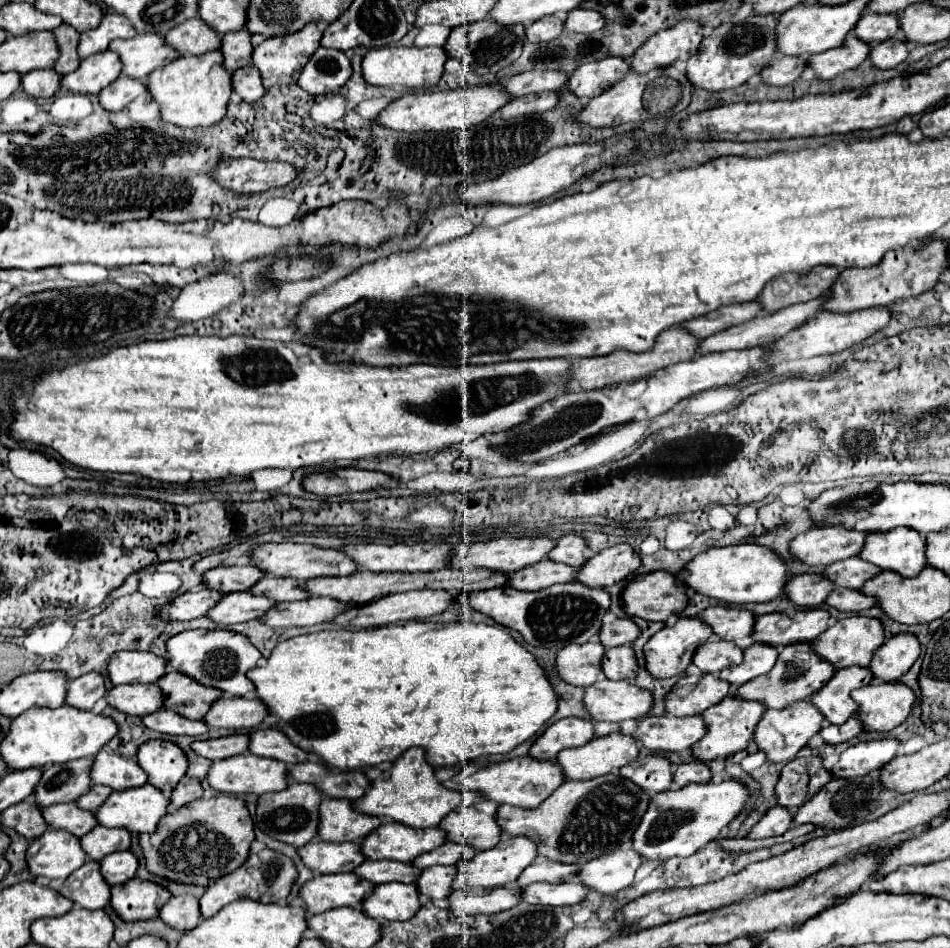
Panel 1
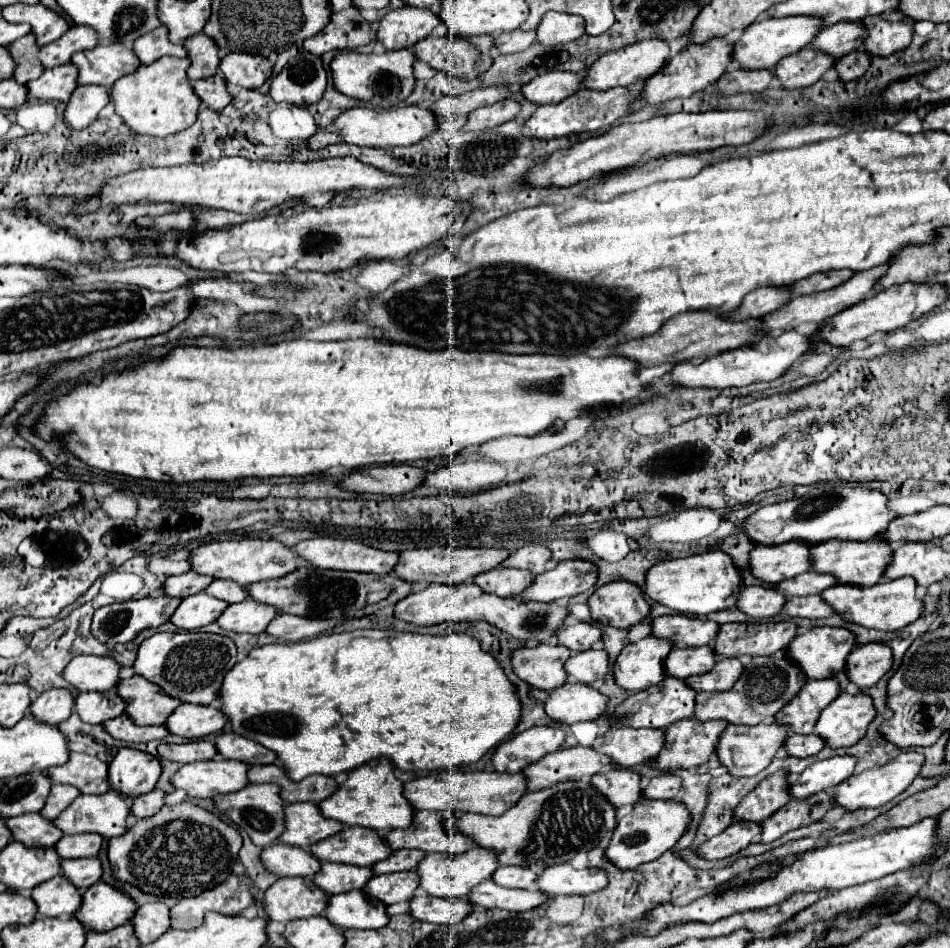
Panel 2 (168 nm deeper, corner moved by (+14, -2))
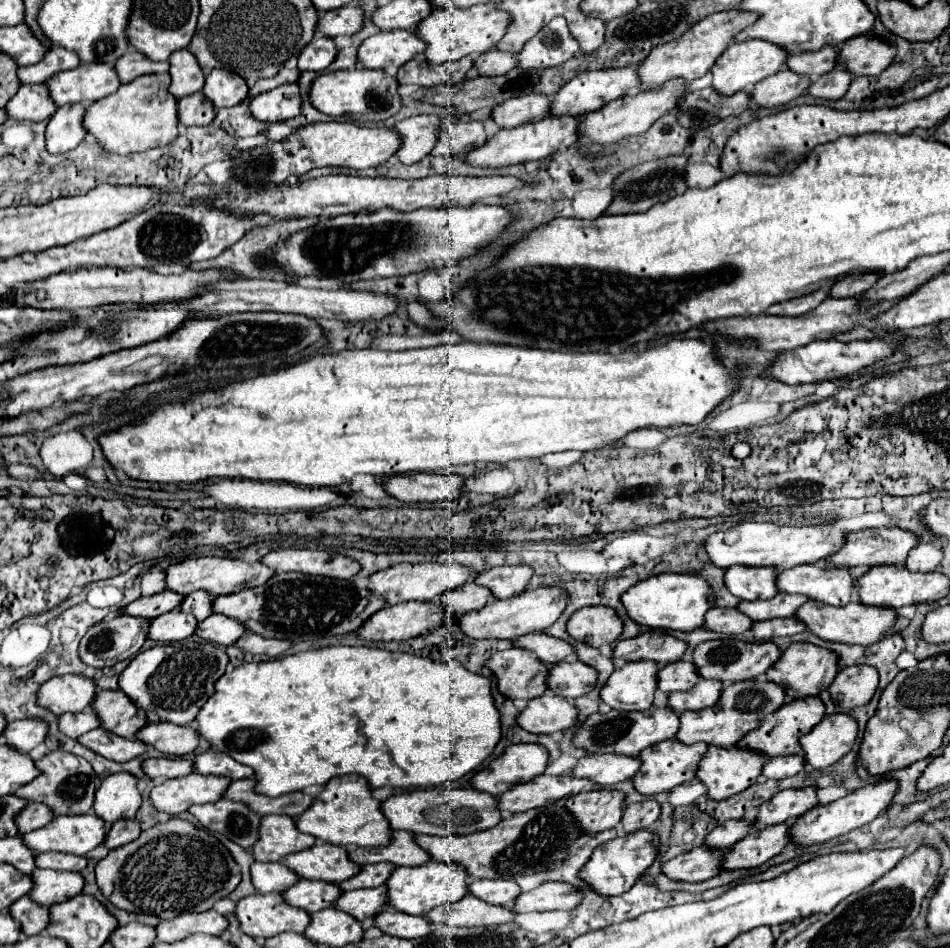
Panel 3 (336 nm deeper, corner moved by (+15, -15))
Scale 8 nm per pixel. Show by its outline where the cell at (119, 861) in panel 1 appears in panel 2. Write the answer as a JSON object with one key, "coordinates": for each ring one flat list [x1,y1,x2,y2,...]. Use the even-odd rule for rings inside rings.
{"coordinates":[[61,859,61,875,77,889,87,889,101,879,101,861,93,859]]}

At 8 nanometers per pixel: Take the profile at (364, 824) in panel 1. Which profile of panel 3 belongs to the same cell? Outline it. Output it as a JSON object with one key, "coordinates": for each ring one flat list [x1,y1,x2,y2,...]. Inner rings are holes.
{"coordinates":[[264,816,260,824,260,840,252,854,260,862,276,862,288,854,302,852,316,844,314,836,296,832,296,820,290,816]]}

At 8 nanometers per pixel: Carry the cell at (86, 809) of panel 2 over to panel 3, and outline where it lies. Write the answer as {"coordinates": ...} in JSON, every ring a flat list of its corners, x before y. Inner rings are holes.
{"coordinates":[[94,814,56,816,48,826,22,834,24,844,34,852,70,852,86,856,104,842,106,822]]}

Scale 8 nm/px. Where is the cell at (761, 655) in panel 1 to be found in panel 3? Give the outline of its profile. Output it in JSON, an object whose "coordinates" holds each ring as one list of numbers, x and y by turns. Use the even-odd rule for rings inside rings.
{"coordinates":[[700,680,688,692,672,692,668,706,672,706,672,710,678,714,684,710,702,710,716,704,720,692,722,692,720,680]]}

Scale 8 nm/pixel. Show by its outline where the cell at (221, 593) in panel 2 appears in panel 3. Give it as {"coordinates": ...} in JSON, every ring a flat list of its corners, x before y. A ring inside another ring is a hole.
{"coordinates":[[192,592,186,596,184,604,180,606,182,612,190,612,194,614,198,620,206,620,208,616,212,616,212,596,208,596,208,592]]}

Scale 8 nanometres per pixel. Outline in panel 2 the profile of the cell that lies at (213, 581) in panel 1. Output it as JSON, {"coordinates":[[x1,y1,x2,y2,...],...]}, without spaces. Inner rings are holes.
{"coordinates":[[187,571,187,573,181,573,181,575,175,575,175,577,169,577,161,591,167,595,167,597,189,597,189,595,195,595,195,593,201,593,213,579,209,579,207,575,197,575,193,571]]}

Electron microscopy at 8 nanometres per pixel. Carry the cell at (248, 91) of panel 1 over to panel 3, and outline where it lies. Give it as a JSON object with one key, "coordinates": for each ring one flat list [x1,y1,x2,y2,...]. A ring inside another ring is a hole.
{"coordinates":[[202,92,180,98,178,112,180,112,180,124,184,126,208,126,216,118,214,104,208,104,208,98]]}

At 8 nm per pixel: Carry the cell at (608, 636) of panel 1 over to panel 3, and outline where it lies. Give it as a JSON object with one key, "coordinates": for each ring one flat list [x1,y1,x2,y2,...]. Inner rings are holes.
{"coordinates":[[526,634,518,640,514,640,514,646,528,648,528,650,536,652,544,664,558,664,574,654,572,644,568,644,566,640,548,636,548,634],[554,658,558,658,558,660,554,660]]}

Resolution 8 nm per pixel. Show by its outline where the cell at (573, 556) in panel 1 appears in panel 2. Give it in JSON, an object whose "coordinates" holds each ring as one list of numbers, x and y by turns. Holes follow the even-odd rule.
{"coordinates":[[525,545,517,551,513,551,503,563,501,567,515,567,515,569,525,569,531,571,533,575,539,575,541,571,547,571,549,567,549,559,551,559,551,551,545,545]]}

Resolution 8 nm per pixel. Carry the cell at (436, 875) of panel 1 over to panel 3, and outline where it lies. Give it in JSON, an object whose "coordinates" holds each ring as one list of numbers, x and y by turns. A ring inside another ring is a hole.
{"coordinates":[[370,888,370,890,352,890,344,892,340,900,336,900,336,908,342,912,348,912,350,916,356,916,356,920,372,920,376,918,376,912,382,912,388,906,386,888]]}

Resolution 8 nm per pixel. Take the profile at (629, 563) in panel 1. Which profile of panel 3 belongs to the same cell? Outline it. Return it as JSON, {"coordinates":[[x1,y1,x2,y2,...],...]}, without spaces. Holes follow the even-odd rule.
{"coordinates":[[536,588,536,590,524,590,518,596,512,596,508,600,496,600,490,606,484,606,482,610,468,612,458,618,460,630,470,638,506,638,514,640,524,634,532,634,538,630,546,630,552,622,558,620,558,616,568,606,568,592,562,588]]}

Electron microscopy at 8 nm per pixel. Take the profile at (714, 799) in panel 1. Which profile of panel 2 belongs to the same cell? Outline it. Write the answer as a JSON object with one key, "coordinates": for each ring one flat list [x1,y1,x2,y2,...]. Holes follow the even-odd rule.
{"coordinates":[[637,801,633,811,617,823,605,849,605,859,619,869,635,869,641,863,649,863,649,859,657,859,657,855,675,847,689,821,691,817,679,801]]}

